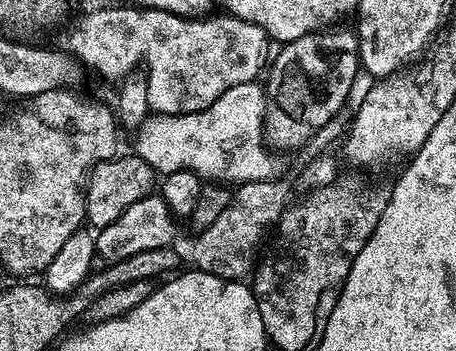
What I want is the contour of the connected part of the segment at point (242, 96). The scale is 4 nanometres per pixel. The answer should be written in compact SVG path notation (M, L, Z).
M251 82L232 86L232 90L224 90L212 106L199 112L189 112L179 116L147 115L141 125L136 128L138 137L134 140L133 151L148 166L159 173L194 172L206 182L249 182L261 180L267 175L264 137L262 134L262 115L266 110L266 97L261 83Z

